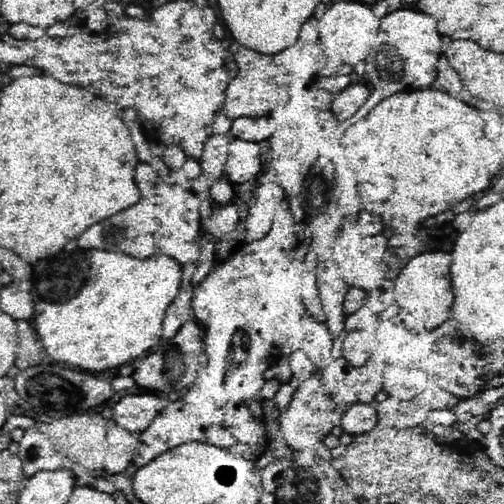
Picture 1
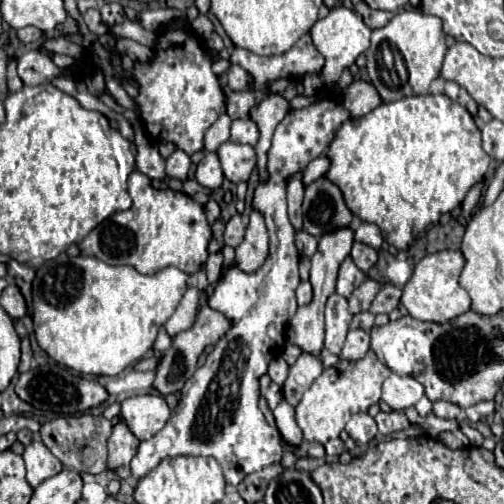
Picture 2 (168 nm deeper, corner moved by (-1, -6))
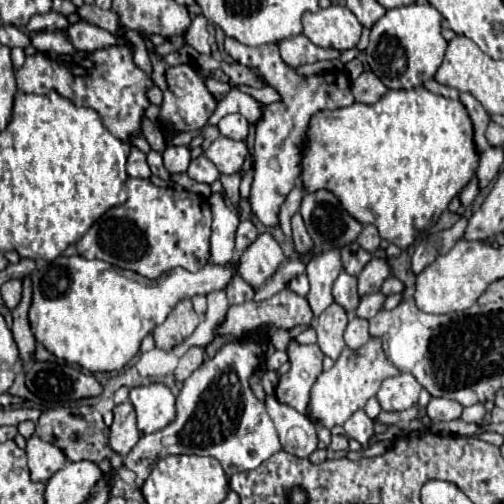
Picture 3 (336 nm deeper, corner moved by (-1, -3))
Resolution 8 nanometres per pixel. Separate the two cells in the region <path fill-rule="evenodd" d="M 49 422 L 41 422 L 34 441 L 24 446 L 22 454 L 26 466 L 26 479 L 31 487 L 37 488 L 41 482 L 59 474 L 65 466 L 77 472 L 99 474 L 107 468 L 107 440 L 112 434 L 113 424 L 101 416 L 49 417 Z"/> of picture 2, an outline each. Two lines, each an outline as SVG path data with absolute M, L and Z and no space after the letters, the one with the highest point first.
M83 414L83 416L49 417L49 422L41 422L37 438L49 448L62 466L77 472L99 474L107 468L107 440L112 434L113 424L101 416Z
M37 437L29 445L24 446L22 457L26 466L27 482L33 489L64 469L61 461L55 458L49 448L46 448Z

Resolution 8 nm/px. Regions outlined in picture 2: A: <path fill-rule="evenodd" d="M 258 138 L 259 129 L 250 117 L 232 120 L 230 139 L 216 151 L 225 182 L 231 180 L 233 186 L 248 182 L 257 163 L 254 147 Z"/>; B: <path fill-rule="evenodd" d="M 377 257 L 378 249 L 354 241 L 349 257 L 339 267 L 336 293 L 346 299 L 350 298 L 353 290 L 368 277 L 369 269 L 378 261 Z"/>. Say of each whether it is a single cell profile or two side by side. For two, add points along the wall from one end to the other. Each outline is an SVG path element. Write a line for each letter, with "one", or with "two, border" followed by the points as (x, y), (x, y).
A: two, border (229, 139), (242, 143), (254, 146)
B: two, border (349, 256), (357, 266), (366, 275)

